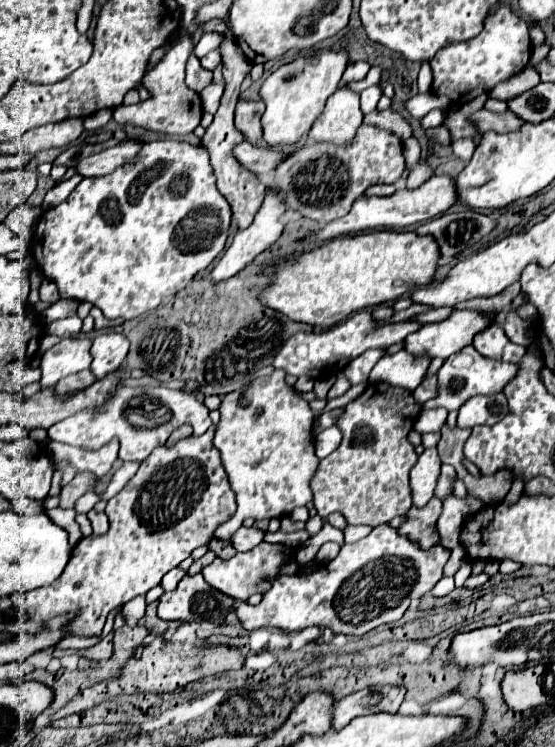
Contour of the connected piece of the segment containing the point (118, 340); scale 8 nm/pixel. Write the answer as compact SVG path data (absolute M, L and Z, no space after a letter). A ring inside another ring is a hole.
M106 333L106 335L98 335L92 343L92 373L96 375L96 379L102 379L104 375L116 371L122 361L126 359L128 353L128 341L126 335L122 333Z

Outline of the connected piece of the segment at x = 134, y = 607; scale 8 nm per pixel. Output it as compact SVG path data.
M134 597L132 601L128 601L126 603L126 613L124 613L126 623L138 623L144 617L144 609L146 609L144 597Z

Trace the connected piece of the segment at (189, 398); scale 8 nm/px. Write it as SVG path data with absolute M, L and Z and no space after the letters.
M120 387L114 397L96 411L82 411L50 427L50 439L84 449L100 449L114 437L120 441L120 459L144 461L152 449L164 445L170 433L182 425L192 425L193 435L200 436L210 425L208 407L194 395L166 387Z

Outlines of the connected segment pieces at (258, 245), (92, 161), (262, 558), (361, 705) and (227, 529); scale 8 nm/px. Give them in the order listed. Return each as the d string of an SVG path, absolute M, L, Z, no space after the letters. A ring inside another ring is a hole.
M268 191L268 193L266 193L266 199L264 199L264 203L262 203L262 209L258 211L254 223L252 223L248 229L236 233L234 243L232 243L230 249L224 253L224 257L220 259L220 263L212 269L210 279L212 279L214 283L220 283L220 281L226 281L226 279L234 277L234 275L240 273L248 263L252 263L252 261L256 259L256 255L260 255L264 249L268 249L268 247L280 237L280 233L282 233L282 229L284 229L284 225L278 223L278 221L280 221L280 215L284 213L284 209L286 209L284 199L278 197L278 195L274 195L274 191Z
M126 139L126 141L122 141L122 143L118 143L110 149L100 151L98 155L82 159L76 169L84 177L108 175L114 169L118 169L118 167L126 165L128 161L132 161L140 153L142 145L144 145L144 141L140 141L140 139Z
M262 541L260 545L256 545L256 549L246 551L246 553L236 553L230 559L216 557L208 567L204 567L202 573L204 573L206 583L212 585L214 589L218 589L218 591L222 591L222 593L226 593L234 599L246 601L254 593L270 591L270 585L280 575L282 567L288 565L290 561L294 561L294 559L296 559L296 547Z
M384 685L356 691L352 695L342 697L332 705L332 731L340 731L358 715L372 715L378 711L396 713L406 689Z
M276 369L272 375L256 379L244 391L232 391L232 393L224 395L224 399L222 399L222 405L220 405L222 417L220 417L220 423L216 425L214 445L222 453L222 463L230 477L230 487L236 493L238 511L228 523L222 523L216 529L214 537L218 537L218 539L230 539L230 533L234 533L234 529L238 529L242 525L242 521L248 517L252 517L256 521L284 517L284 515L290 515L296 507L302 507L312 501L310 477L314 477L314 473L318 469L318 461L320 461L314 453L314 435L312 435L316 415L312 413L312 409L308 407L308 403L304 399L290 395L294 391L292 391L292 387L286 385L284 375L286 373L282 369Z

